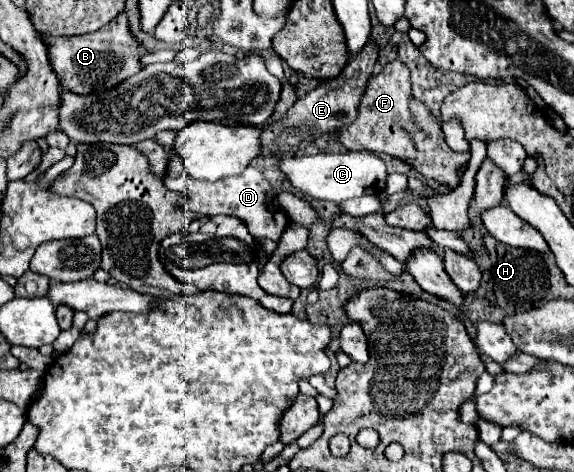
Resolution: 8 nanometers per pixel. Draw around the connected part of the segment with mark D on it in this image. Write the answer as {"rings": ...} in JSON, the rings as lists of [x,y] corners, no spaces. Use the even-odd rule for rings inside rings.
{"rings":[[[172,146],[166,148],[166,152],[172,164],[168,164],[168,172],[164,172],[164,184],[172,192],[184,192],[188,196],[186,208],[190,212],[198,212],[202,216],[216,216],[216,214],[236,216],[248,224],[248,230],[256,240],[260,238],[272,238],[276,242],[280,240],[284,228],[288,226],[288,216],[276,206],[276,194],[260,170],[248,166],[242,174],[226,176],[224,180],[216,180],[216,182],[192,180],[192,176],[188,176],[188,172],[184,172],[184,166],[180,164],[180,156],[172,152]]]}

